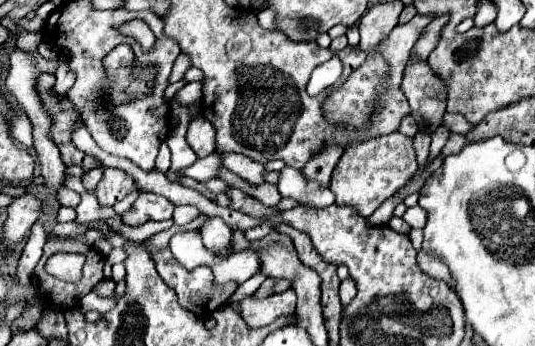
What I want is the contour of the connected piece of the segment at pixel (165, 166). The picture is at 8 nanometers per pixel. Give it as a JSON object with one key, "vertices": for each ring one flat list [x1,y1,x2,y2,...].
{"vertices":[[162,143,160,145,160,153,156,157,156,171,168,173,168,169,170,169,170,149,168,149,166,143]]}

